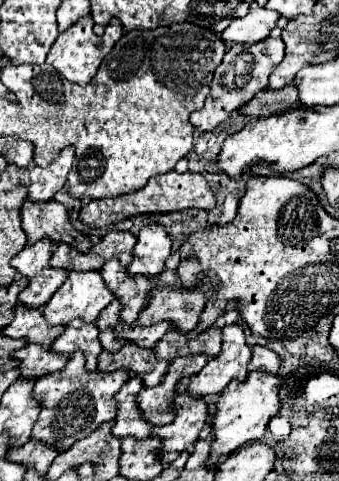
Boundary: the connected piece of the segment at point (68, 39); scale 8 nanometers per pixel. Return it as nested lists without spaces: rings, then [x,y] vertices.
[[[85,16],[85,20],[79,20],[77,24],[73,24],[69,30],[65,30],[63,34],[57,36],[53,48],[49,50],[47,62],[61,72],[69,82],[79,84],[79,86],[87,86],[91,82],[91,78],[97,74],[99,64],[103,62],[103,58],[109,54],[109,50],[115,46],[115,42],[123,36],[123,28],[119,20],[113,20],[107,28],[103,36],[93,36],[93,20],[89,20],[89,16]]]

